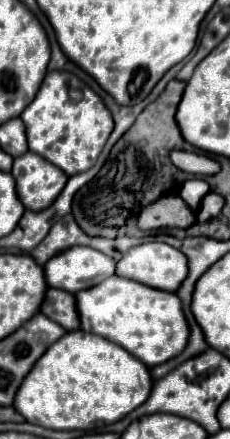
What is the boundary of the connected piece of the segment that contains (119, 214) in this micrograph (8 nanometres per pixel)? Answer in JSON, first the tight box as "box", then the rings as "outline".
{"box":[73,79,189,239],"outline":[[[177,79],[169,81],[165,91],[147,105],[149,109],[143,109],[133,127],[115,143],[95,179],[77,191],[73,199],[73,217],[87,235],[101,235],[109,239],[123,235],[143,237],[145,231],[137,227],[137,215],[169,191],[169,187],[189,179],[189,175],[181,173],[169,159],[169,151],[189,149],[189,143],[181,137],[175,123],[175,111],[185,85],[187,83]]]}

